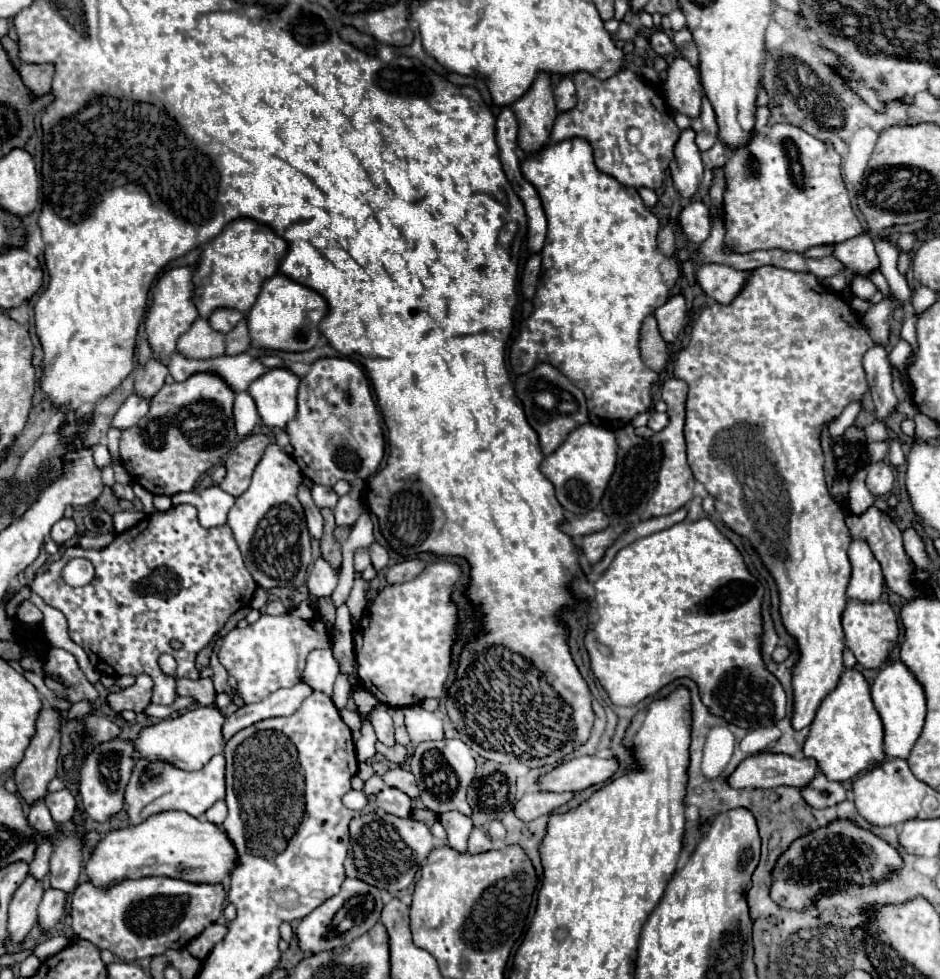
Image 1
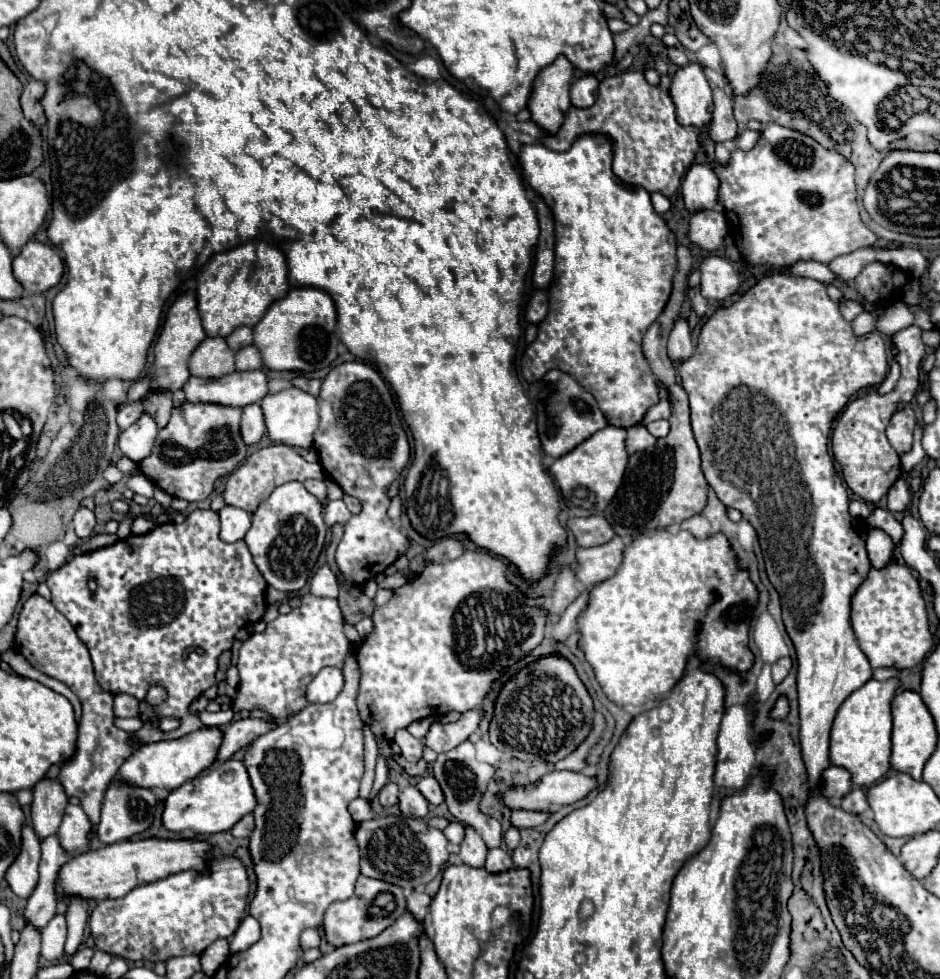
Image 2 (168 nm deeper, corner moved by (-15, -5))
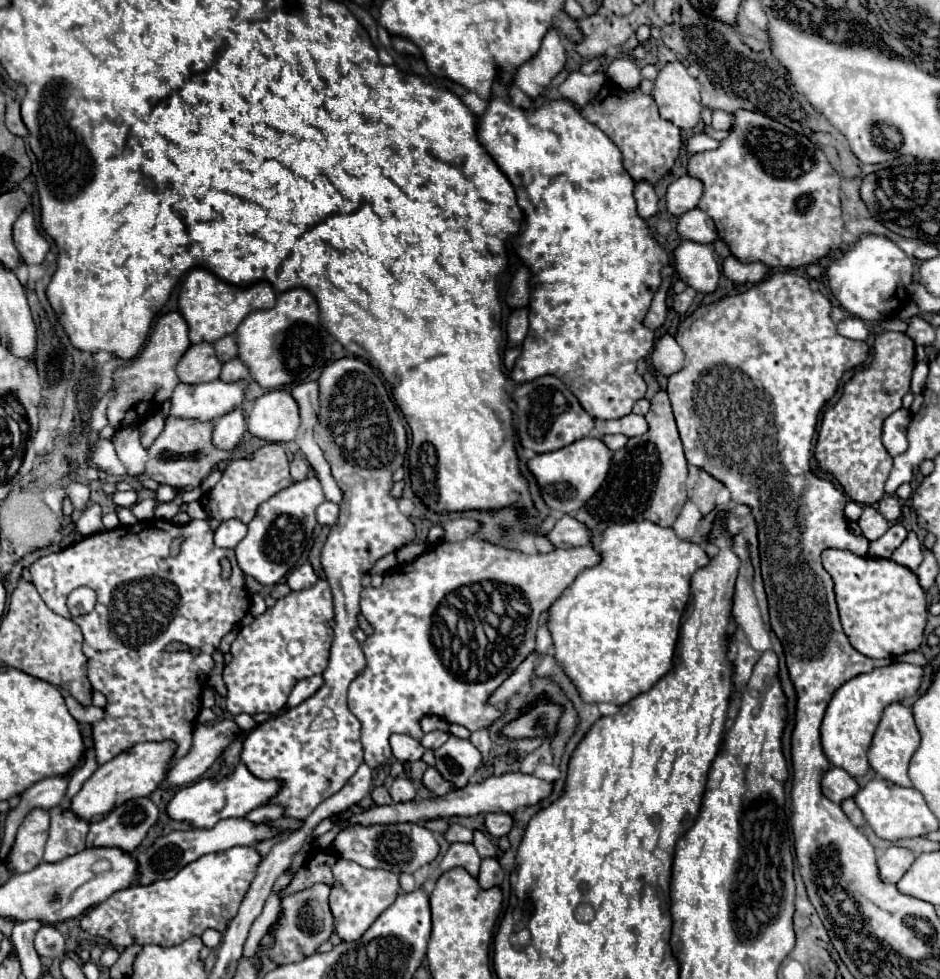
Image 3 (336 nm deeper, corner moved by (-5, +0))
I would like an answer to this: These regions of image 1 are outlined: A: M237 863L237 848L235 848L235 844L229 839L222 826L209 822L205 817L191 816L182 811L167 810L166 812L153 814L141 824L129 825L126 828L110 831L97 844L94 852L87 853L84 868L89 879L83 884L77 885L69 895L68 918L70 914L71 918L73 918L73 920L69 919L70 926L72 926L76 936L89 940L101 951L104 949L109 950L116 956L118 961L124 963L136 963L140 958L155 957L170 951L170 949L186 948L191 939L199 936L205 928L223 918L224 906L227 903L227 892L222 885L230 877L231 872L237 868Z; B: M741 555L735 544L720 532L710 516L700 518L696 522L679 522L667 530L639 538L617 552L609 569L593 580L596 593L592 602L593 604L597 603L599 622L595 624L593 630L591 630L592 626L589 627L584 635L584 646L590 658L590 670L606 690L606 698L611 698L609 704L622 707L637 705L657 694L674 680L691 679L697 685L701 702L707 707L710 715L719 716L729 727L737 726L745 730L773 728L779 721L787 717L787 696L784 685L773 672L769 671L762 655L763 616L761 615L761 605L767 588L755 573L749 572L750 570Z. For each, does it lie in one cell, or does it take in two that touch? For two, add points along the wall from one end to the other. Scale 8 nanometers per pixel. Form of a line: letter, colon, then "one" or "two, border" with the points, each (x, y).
A: two, border (88, 880), (100, 887), (126, 878), (166, 876), (192, 883), (218, 883), (221, 885)
B: one

